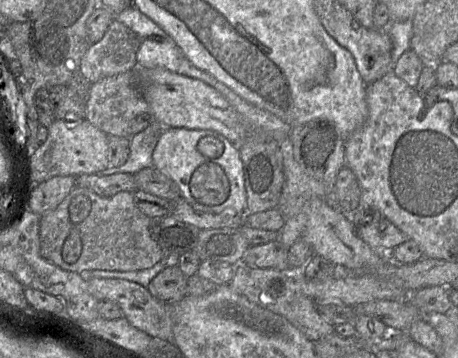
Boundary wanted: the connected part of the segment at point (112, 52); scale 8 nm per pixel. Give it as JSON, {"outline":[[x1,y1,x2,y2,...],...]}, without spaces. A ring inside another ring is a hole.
{"outline":[[116,18,104,36,81,59,80,72,90,83,115,76,137,66,138,36]]}

